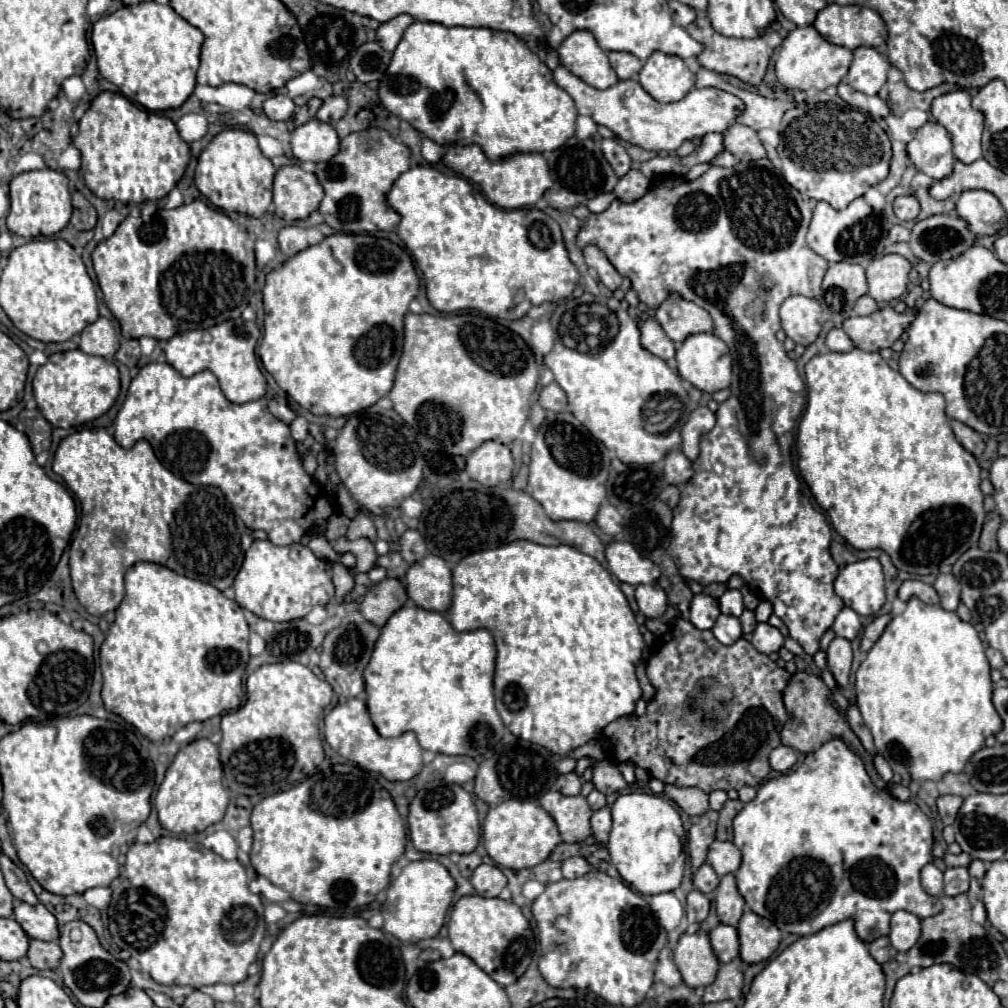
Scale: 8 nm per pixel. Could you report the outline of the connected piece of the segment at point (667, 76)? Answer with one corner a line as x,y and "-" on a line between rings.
655,51
639,73
643,89
661,103
679,101
695,85
695,73
677,55

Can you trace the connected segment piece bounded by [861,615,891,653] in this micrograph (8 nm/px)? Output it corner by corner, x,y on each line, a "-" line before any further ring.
881,615
881,617
877,617
875,621
871,621
871,623
865,627
863,637
861,637
861,651
863,651
863,653
867,653
867,651
873,647
873,643
881,637
881,633
885,631
885,627
887,627
889,621
891,621
891,615

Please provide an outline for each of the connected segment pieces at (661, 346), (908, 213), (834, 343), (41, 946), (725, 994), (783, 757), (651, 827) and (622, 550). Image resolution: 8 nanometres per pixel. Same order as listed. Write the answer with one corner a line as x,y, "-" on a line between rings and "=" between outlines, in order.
647,319
641,323
641,345
661,359
675,357
675,343
667,339
663,327
659,327
655,319
=
901,195
893,201
893,211
901,221
913,221
919,215
919,201
913,195
=
831,329
827,333
827,339
825,339
825,345
829,347
829,351
837,351
837,353
847,353
851,351
855,345
851,343
849,335
843,331
843,329
=
31,939
29,943
29,953
27,953
27,959
29,963
35,967
35,969
41,969
41,971
55,971
59,967
59,959
63,957
63,951
59,947
57,941
37,941
37,939
=
735,957
731,963
723,963
719,967
717,979
705,987
703,1001
723,1001
723,999
739,999
743,991
743,961
=
779,745
779,747
775,747
775,749
771,751
769,761
771,761
771,767
773,767
775,771
781,771
781,773
783,773
783,771
789,771
789,769
795,765
795,761
797,761
797,751
791,749
791,747
=
627,793
613,803
611,813
613,829
607,840
607,851
619,875
643,895
675,891
683,879
685,829
673,804
659,795
=
627,541
607,545
607,567
619,581
629,585
655,583
661,577
661,569
651,559
641,557

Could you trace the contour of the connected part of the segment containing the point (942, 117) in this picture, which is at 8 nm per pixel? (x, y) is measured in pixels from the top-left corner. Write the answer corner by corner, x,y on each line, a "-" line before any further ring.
967,89
935,97
931,103
931,115
951,135
953,153
959,161
973,163
981,157
983,113
971,107
971,93

